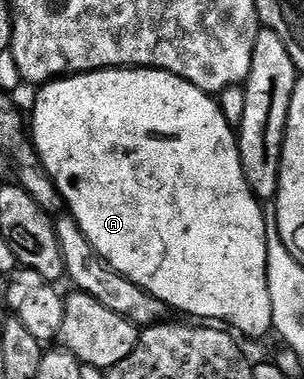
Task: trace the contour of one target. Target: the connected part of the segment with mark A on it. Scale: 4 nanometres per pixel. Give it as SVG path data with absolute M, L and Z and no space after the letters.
M142 65L100 67L50 79L38 88L35 112L29 115L29 135L35 144L35 151L41 157L43 168L49 173L66 210L74 217L79 228L91 242L91 246L112 270L119 272L128 282L136 283L147 294L166 303L168 308L175 310L176 307L177 310L184 311L187 314L184 316L194 317L199 321L218 321L220 324L230 325L240 336L248 335L251 339L263 339L267 334L270 336L274 328L273 301L267 284L269 219L268 216L267 219L263 216L264 204L255 195L245 169L242 168L239 136L236 128L226 119L220 107L220 100L214 94L200 89L198 82L190 83L187 79L190 78L171 69Z

